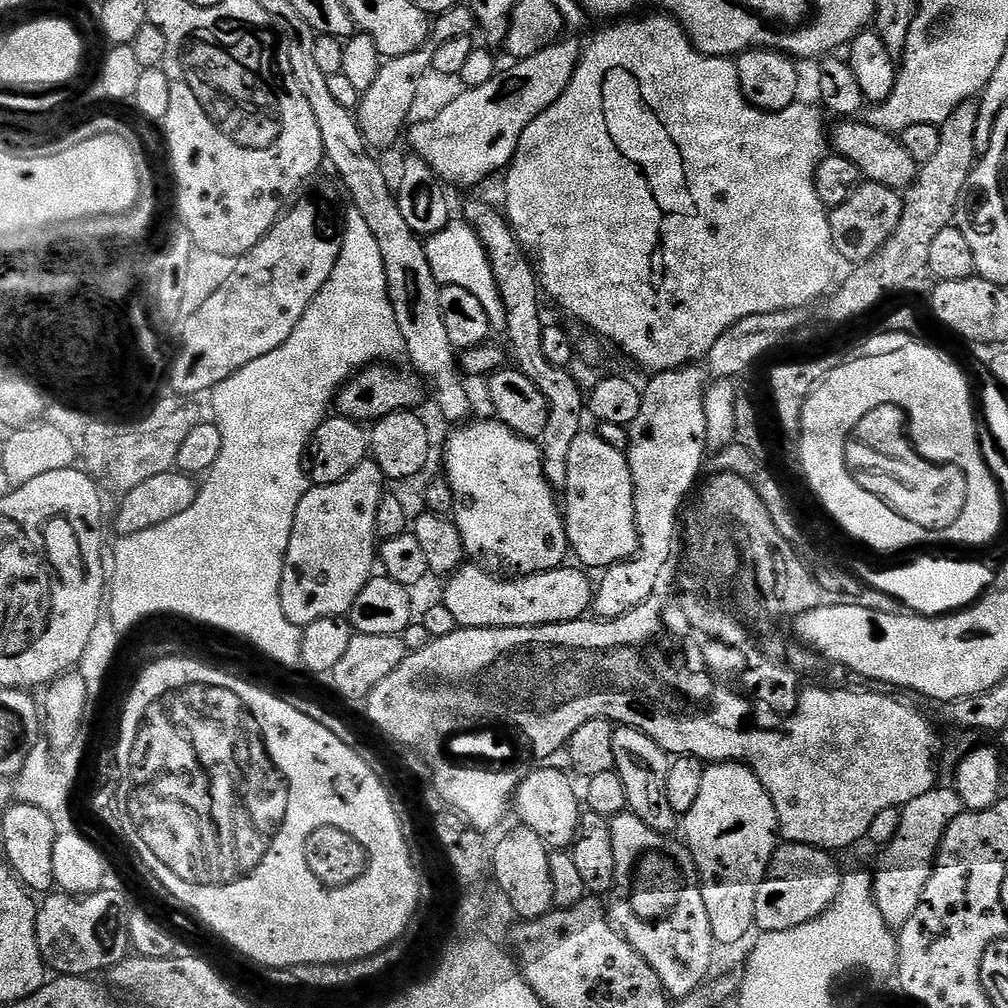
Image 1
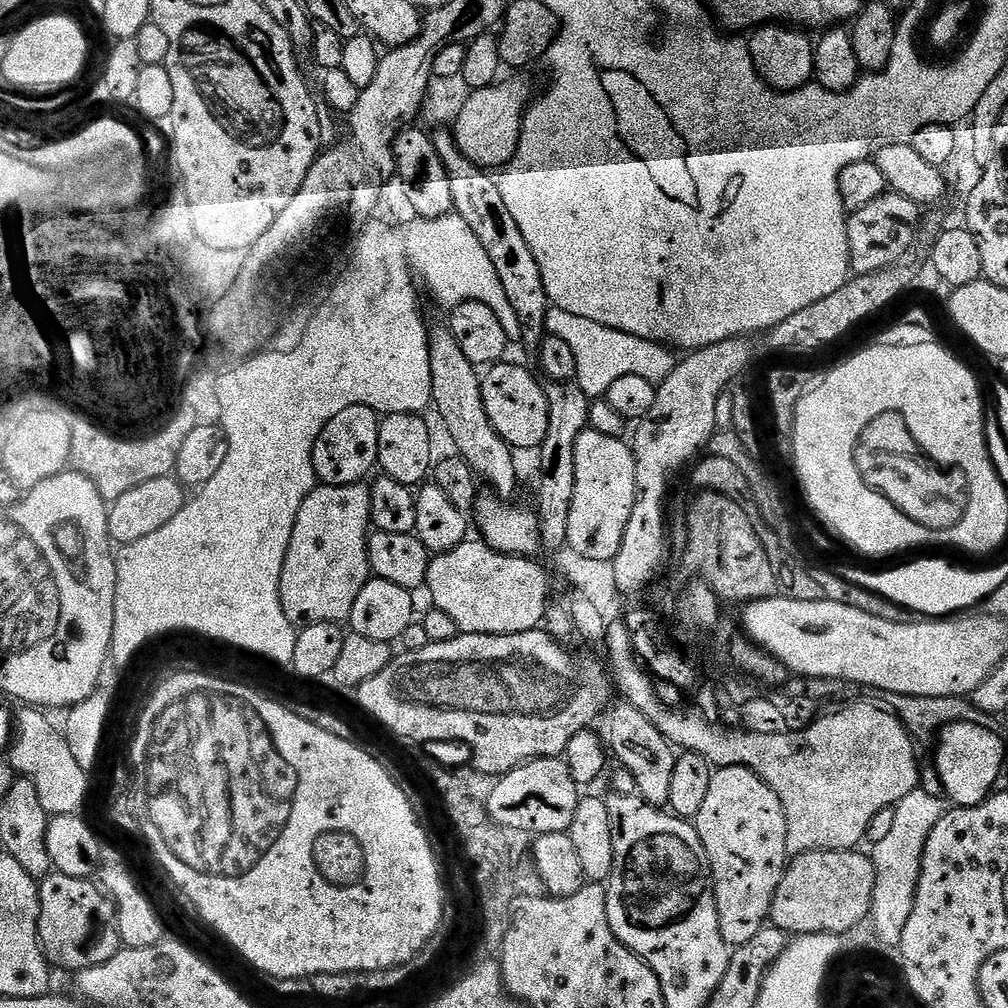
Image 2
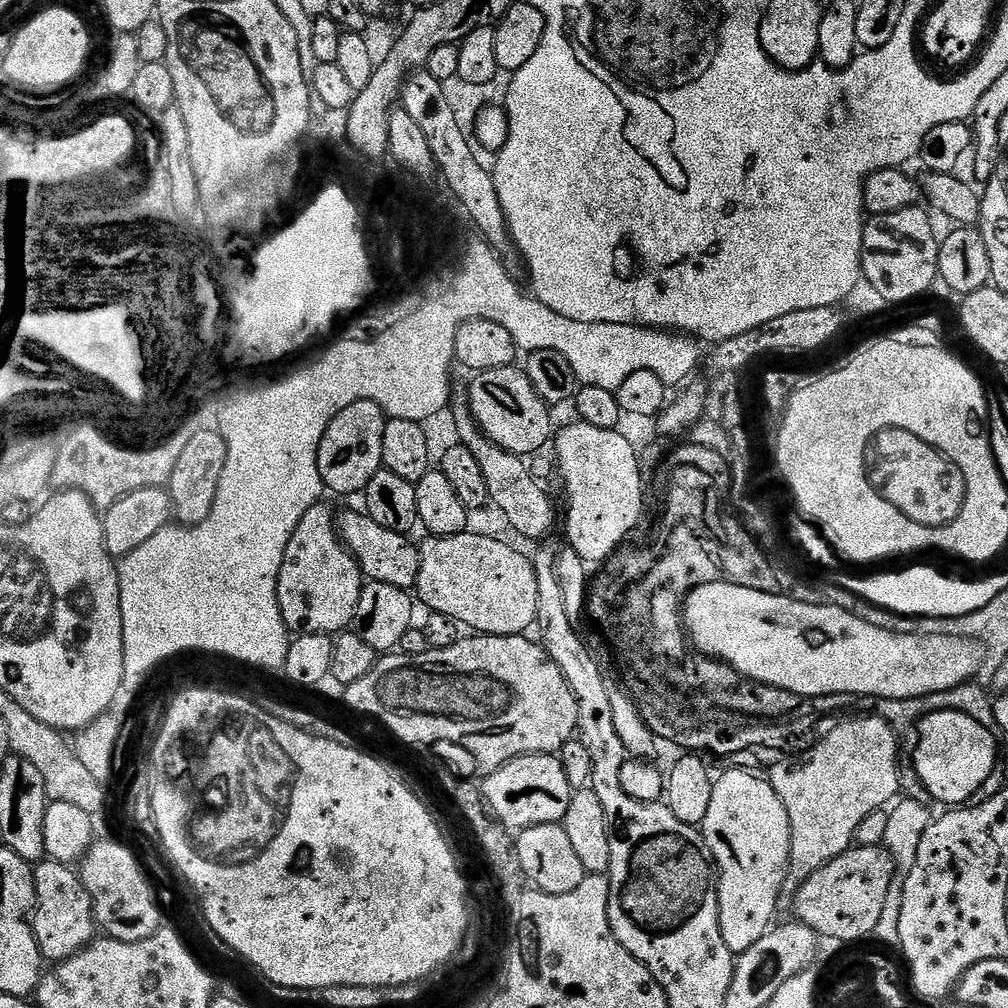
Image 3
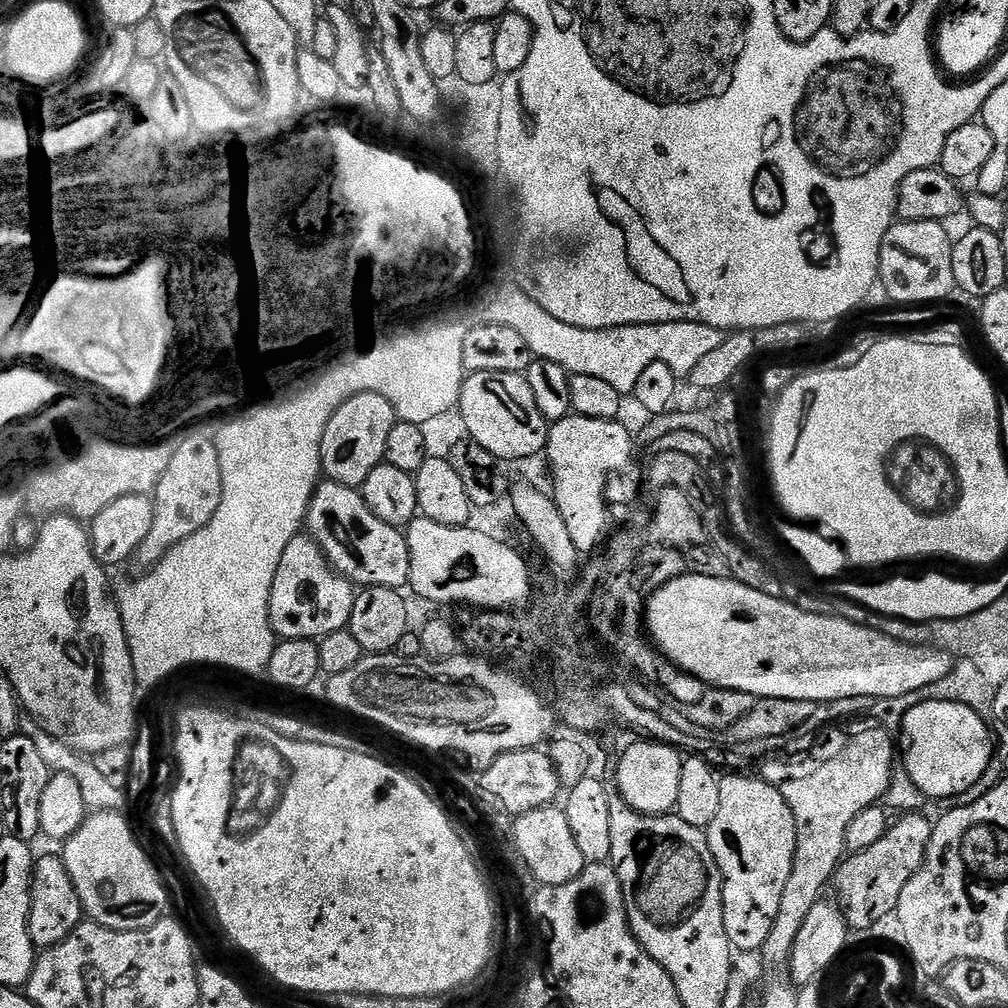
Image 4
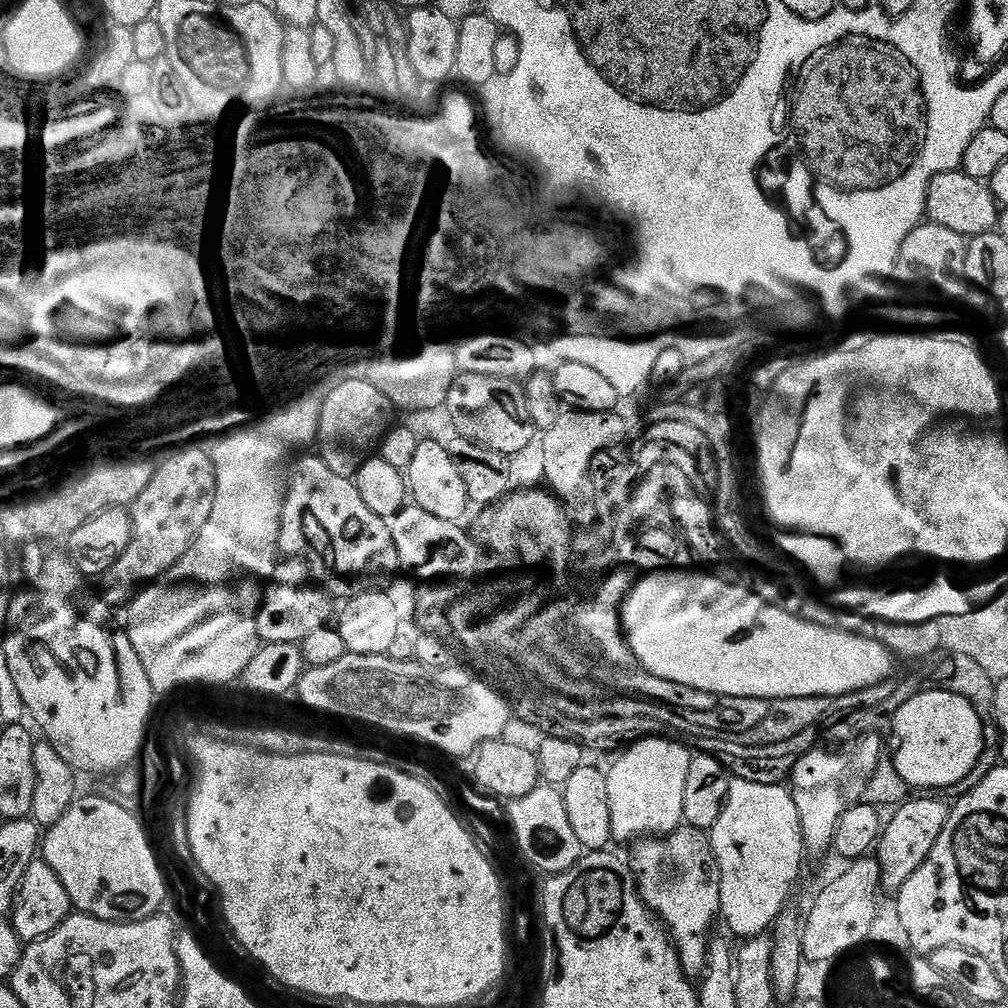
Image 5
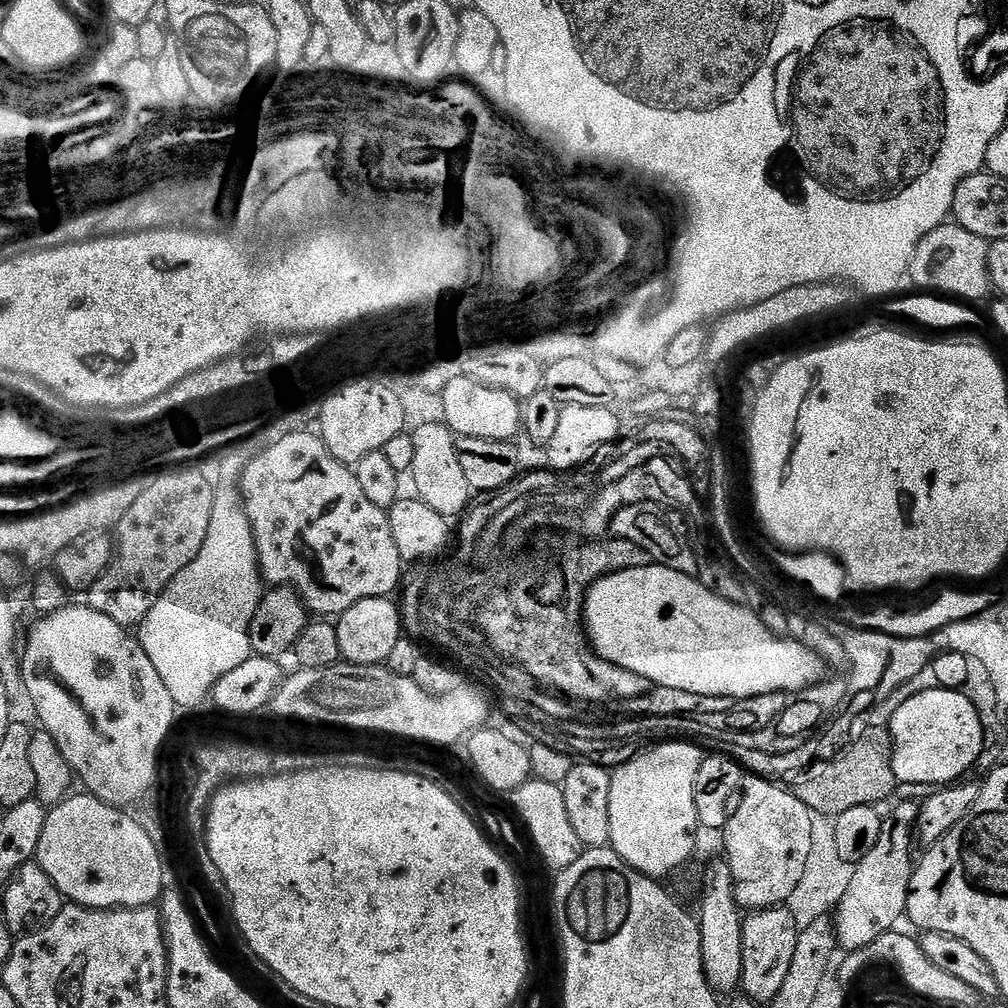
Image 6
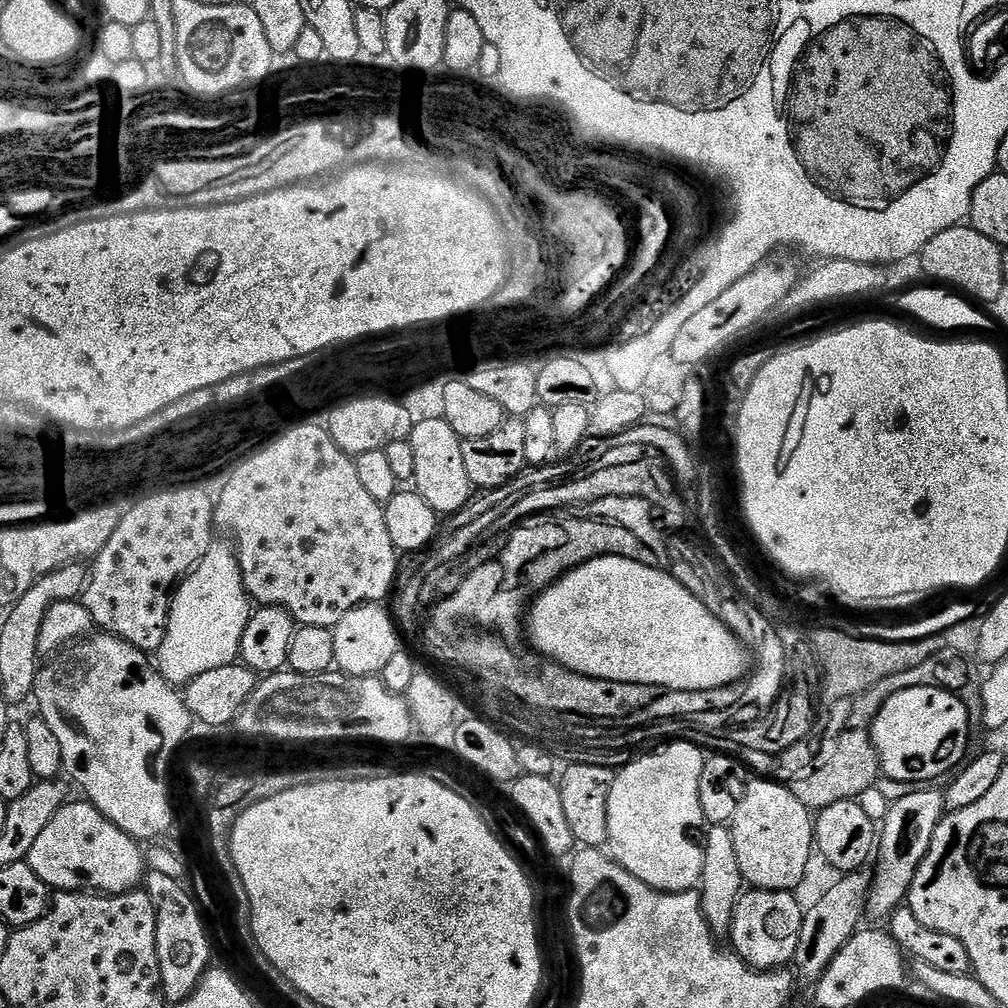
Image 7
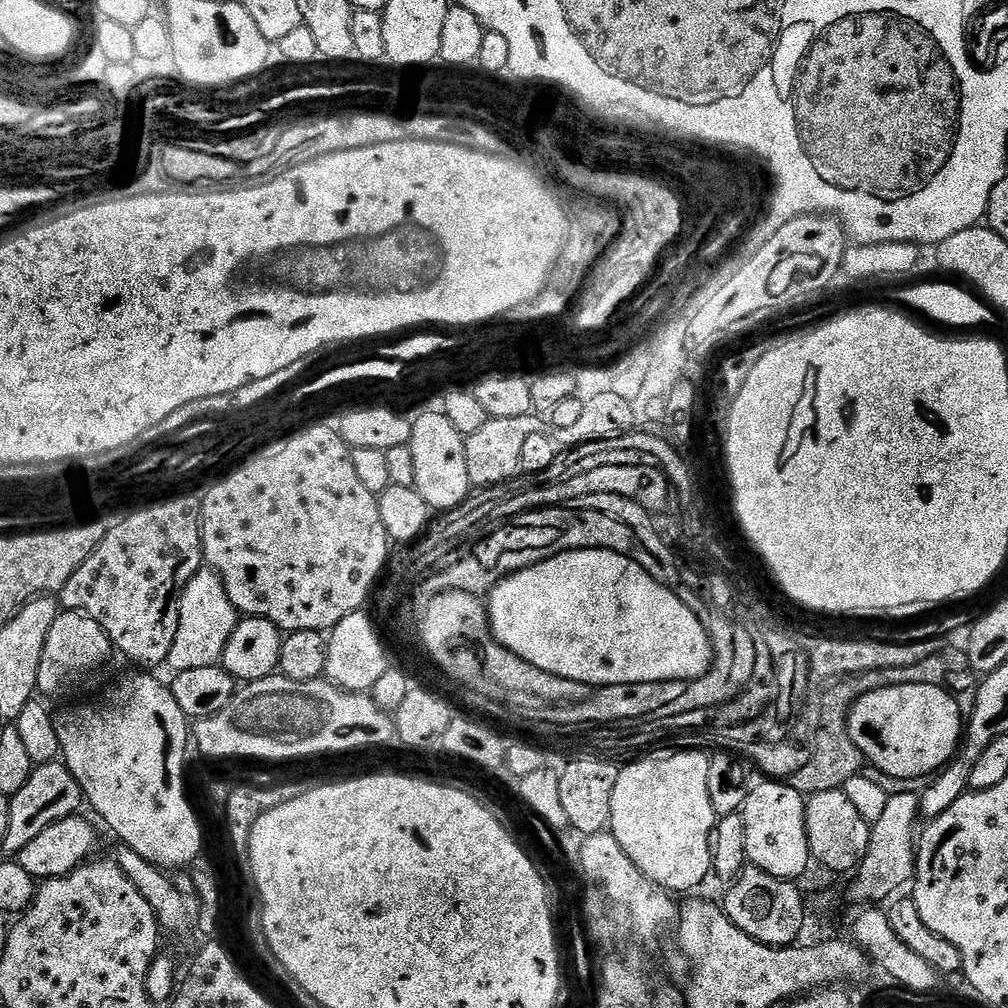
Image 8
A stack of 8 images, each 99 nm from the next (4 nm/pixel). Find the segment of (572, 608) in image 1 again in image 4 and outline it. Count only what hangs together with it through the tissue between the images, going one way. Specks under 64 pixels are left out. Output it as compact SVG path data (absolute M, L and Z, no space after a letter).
M417 518L412 521L411 524L408 525L406 529L406 535L408 538L408 549L410 550L410 578L408 579L408 584L410 588L413 588L414 591L417 592L418 595L421 596L424 600L429 600L432 604L469 604L472 607L472 610L516 610L516 608L521 604L521 606L527 605L529 603L530 597L532 596L534 589L532 586L532 576L530 575L530 569L528 570L528 564L526 561L523 560L522 557L519 556L518 553L515 552L514 549L511 548L511 543L504 543L502 541L498 541L496 538L490 538L489 535L480 534L476 530L472 530L468 527L460 527L455 528L454 526L446 526L446 525L439 525L438 522L430 521L425 518Z

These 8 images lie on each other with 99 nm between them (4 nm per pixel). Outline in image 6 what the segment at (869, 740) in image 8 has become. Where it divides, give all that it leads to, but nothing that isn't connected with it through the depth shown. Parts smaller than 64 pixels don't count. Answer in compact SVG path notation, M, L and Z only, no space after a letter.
M931 688L925 692L914 694L906 702L896 707L896 713L892 715L890 733L892 741L892 774L897 781L904 784L936 784L932 786L951 786L967 774L971 768L977 767L979 756L983 750L983 726L979 721L978 711L966 698L963 690L951 692L945 688Z

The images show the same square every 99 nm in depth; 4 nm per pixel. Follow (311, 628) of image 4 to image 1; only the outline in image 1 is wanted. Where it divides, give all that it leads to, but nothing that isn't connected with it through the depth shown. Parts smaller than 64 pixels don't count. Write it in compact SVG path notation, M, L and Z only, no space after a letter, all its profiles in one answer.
M369 458L354 466L354 470L338 482L309 487L302 502L298 502L280 583L282 614L286 614L288 621L297 628L302 630L310 622L318 622L318 618L348 616L358 594L362 594L372 579L378 564L378 537L374 522L378 519L378 506L386 494L384 485L386 479L382 470L374 459Z

